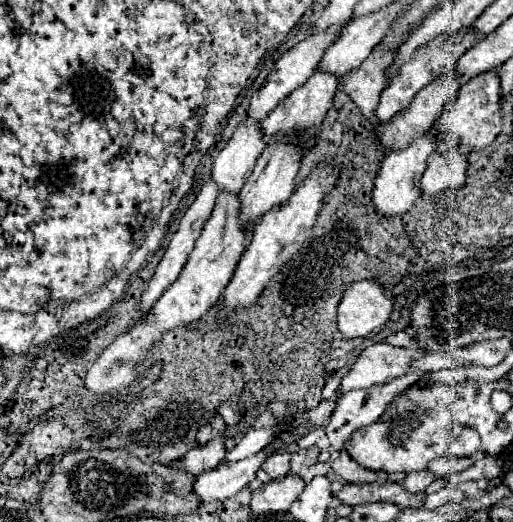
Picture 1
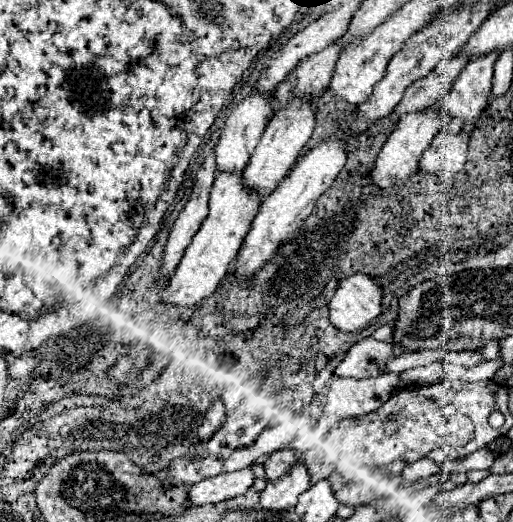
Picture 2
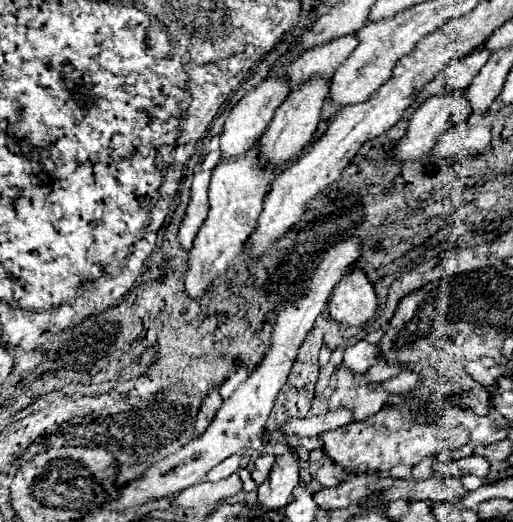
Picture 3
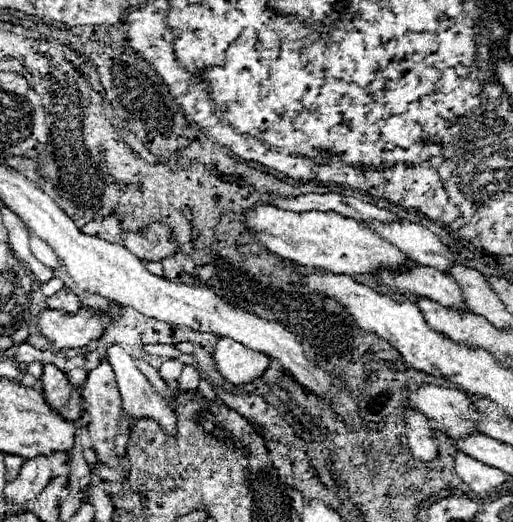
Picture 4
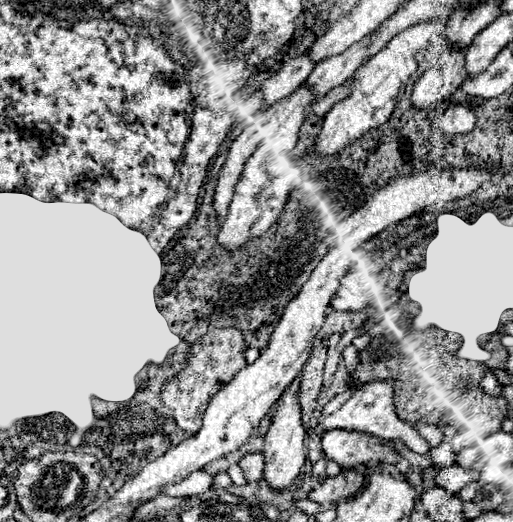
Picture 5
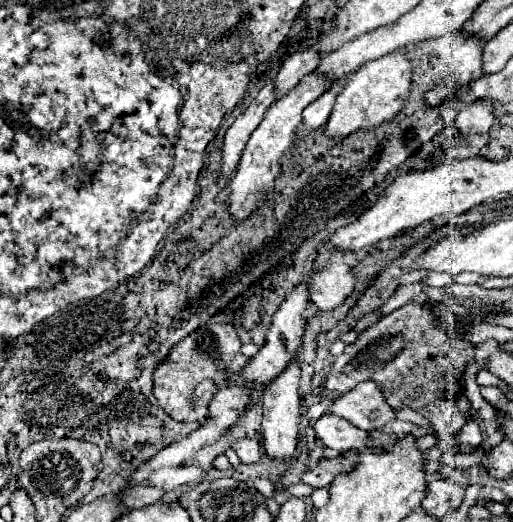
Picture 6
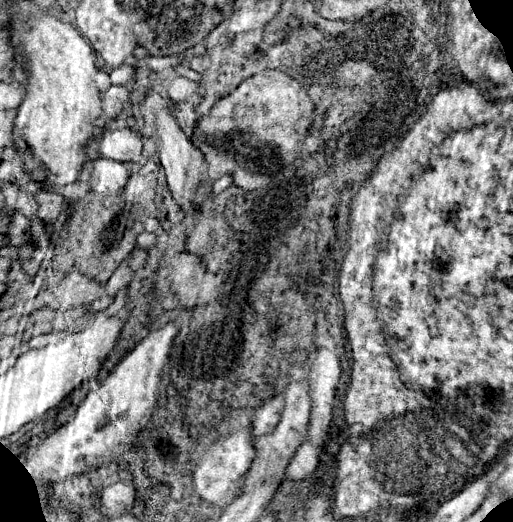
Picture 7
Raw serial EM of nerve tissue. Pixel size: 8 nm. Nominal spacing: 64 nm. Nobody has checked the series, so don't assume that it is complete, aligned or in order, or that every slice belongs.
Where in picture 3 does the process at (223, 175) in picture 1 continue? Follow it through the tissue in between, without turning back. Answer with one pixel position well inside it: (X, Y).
(255, 112)

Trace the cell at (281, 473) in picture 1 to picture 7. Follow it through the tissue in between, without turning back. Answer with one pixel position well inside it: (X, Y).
(180, 88)

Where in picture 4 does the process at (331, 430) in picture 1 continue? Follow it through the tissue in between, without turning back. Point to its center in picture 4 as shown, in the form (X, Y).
(167, 371)

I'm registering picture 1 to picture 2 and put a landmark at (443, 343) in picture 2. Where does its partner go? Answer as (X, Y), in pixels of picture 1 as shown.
(449, 347)

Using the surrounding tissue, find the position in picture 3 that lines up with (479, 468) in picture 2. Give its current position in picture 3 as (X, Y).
(481, 475)

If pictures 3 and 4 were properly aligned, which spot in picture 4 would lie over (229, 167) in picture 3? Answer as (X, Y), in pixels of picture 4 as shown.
(339, 225)

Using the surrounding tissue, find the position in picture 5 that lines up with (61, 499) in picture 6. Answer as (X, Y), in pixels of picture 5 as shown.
(58, 511)

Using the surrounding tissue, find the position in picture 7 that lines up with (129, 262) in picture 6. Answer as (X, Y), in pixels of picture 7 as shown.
(366, 198)

